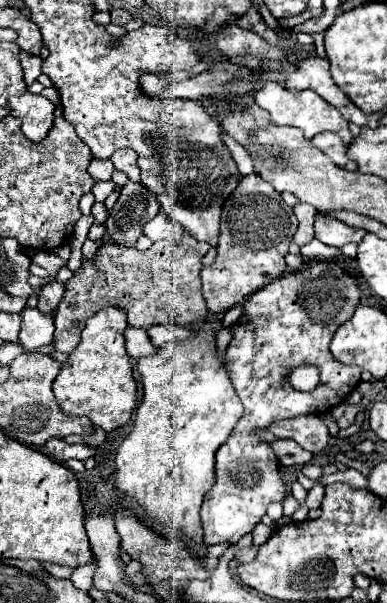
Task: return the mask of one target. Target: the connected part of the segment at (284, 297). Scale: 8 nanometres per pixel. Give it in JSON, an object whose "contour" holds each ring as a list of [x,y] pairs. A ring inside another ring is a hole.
{"contour":[[[335,261],[325,263],[313,263],[305,271],[291,271],[283,277],[275,279],[267,287],[259,289],[247,301],[243,303],[243,317],[229,327],[231,331],[231,343],[227,347],[227,359],[229,359],[229,375],[233,379],[233,385],[237,389],[237,395],[245,407],[243,417],[239,419],[237,427],[233,429],[227,443],[223,443],[217,451],[217,463],[215,463],[215,485],[207,491],[201,507],[201,527],[205,535],[207,545],[215,543],[237,543],[245,533],[249,533],[265,515],[265,509],[269,503],[283,501],[285,497],[285,483],[279,477],[279,463],[271,449],[271,443],[265,439],[259,439],[257,429],[267,429],[271,423],[281,419],[293,419],[297,415],[307,413],[327,413],[333,407],[341,405],[359,385],[359,367],[349,367],[333,359],[329,351],[329,343],[353,311],[357,309],[361,299],[361,289],[355,285],[351,277],[345,275],[345,271]],[[295,365],[317,365],[319,367],[319,385],[313,391],[301,393],[291,387],[287,381],[287,373],[295,369]]]}

